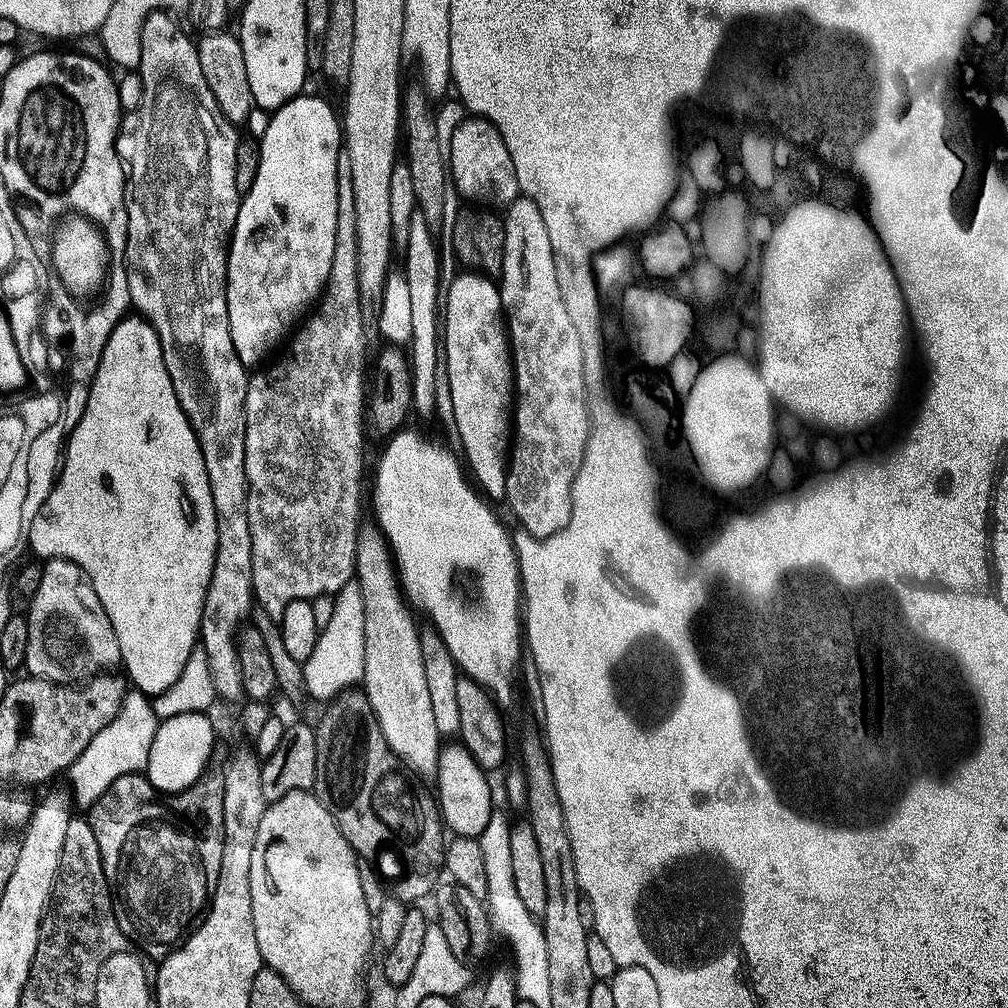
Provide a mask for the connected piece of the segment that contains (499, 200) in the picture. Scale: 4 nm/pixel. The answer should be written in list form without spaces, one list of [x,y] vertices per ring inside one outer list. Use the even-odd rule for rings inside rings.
[[[468,118],[465,124],[457,126],[452,136],[452,152],[450,148],[450,180],[455,191],[457,188],[476,206],[504,210],[522,196],[510,150],[502,134],[488,120]]]

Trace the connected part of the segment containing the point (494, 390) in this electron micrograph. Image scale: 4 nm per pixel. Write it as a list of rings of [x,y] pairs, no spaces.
[[[479,273],[462,274],[453,282],[454,299],[444,310],[442,342],[452,414],[471,475],[491,501],[503,501],[508,493],[515,365],[497,283]]]

